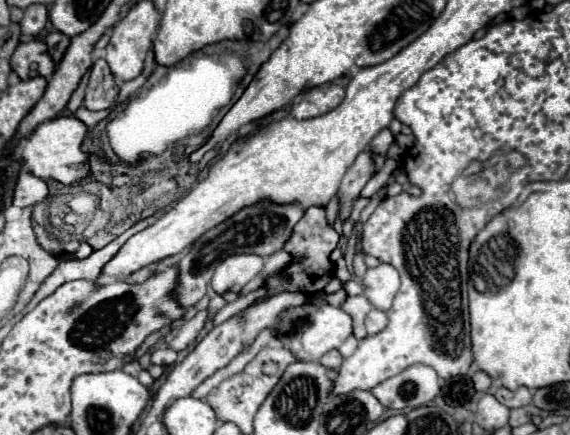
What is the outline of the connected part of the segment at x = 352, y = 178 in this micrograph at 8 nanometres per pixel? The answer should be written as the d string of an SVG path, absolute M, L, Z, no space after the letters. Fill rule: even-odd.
M364 150L362 154L358 154L358 158L354 160L354 164L348 168L348 172L342 178L340 190L338 190L338 200L340 200L340 208L338 208L338 218L340 222L350 218L352 206L358 200L362 188L366 186L366 182L370 180L374 172L374 164L372 164L372 152Z

